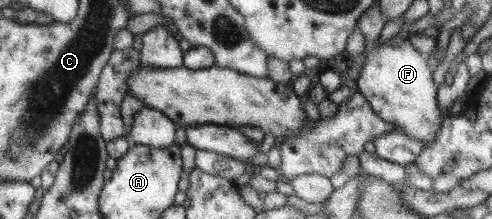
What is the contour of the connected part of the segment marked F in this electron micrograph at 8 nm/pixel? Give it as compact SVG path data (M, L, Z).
M390 39L379 46L366 44L371 53L362 64L357 87L371 104L373 111L386 122L395 124L398 129L415 139L425 142L425 146L435 141L439 134L442 114L437 101L437 85L432 79L432 68L427 62L427 53L418 51L407 39Z

